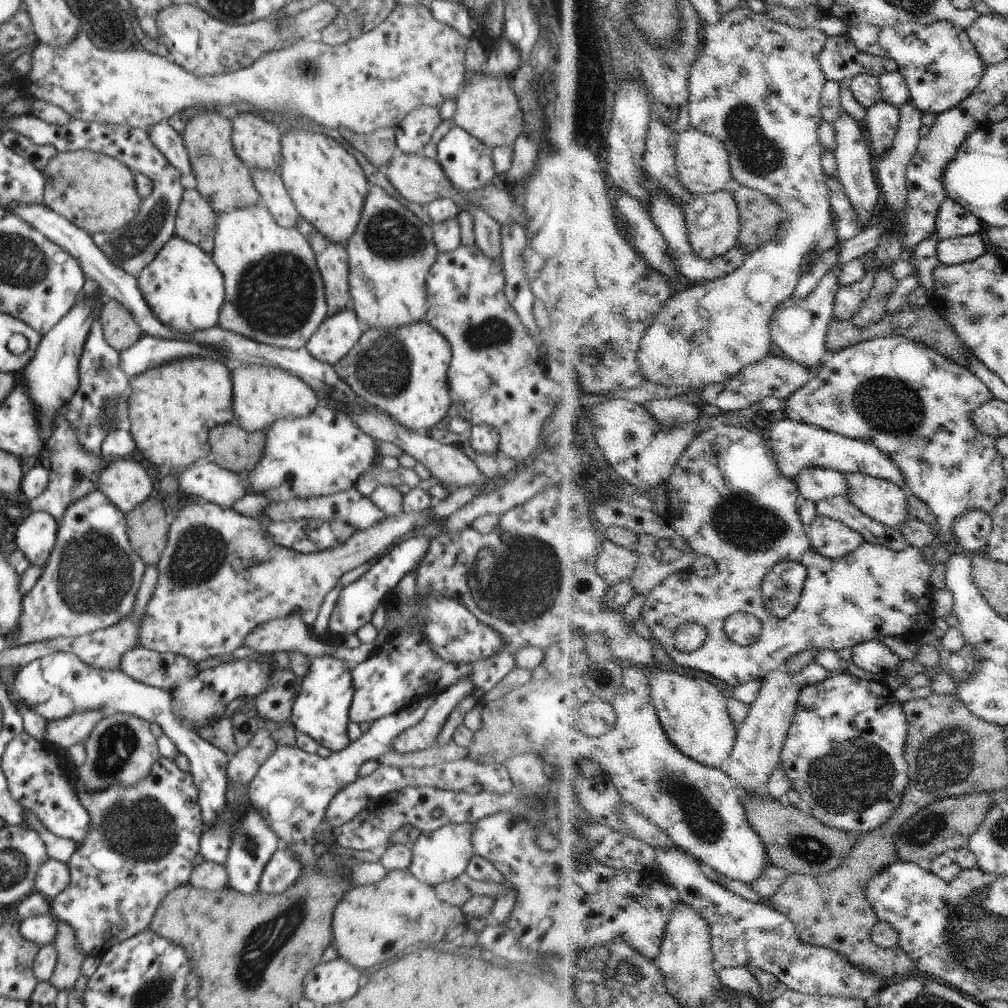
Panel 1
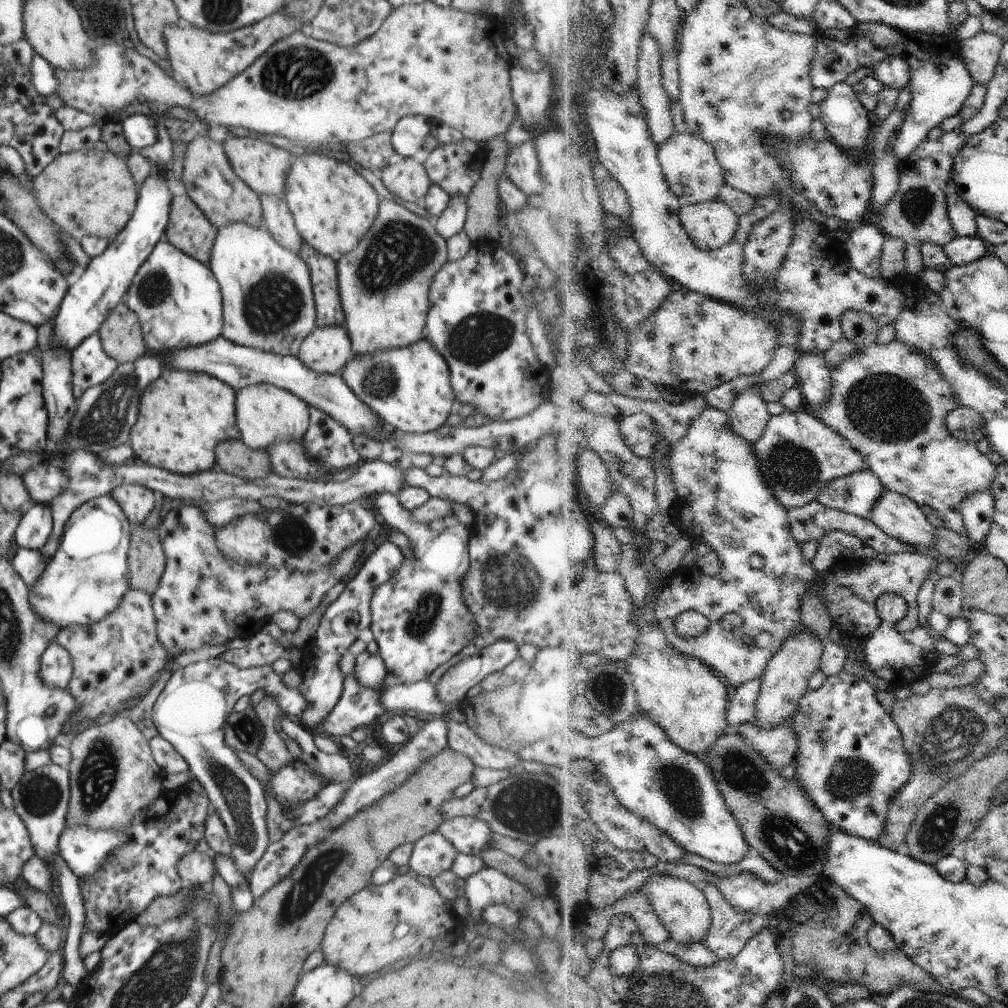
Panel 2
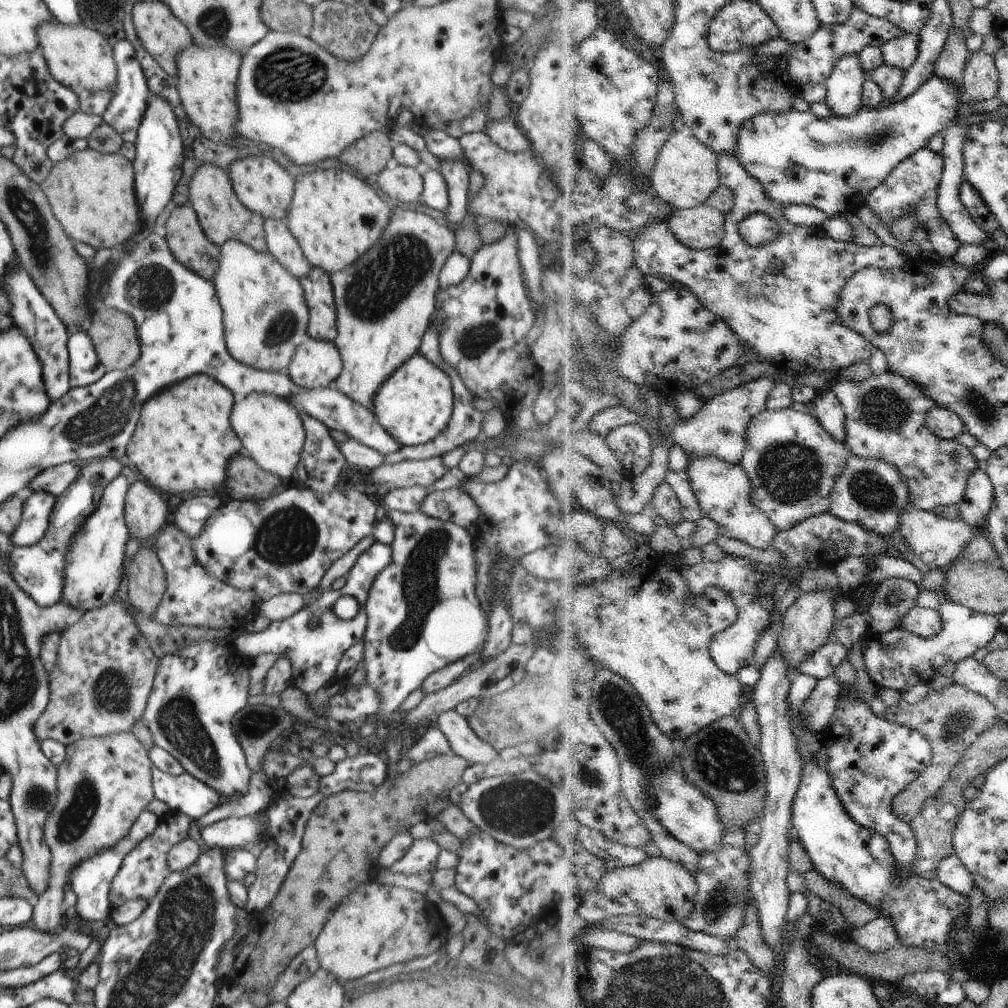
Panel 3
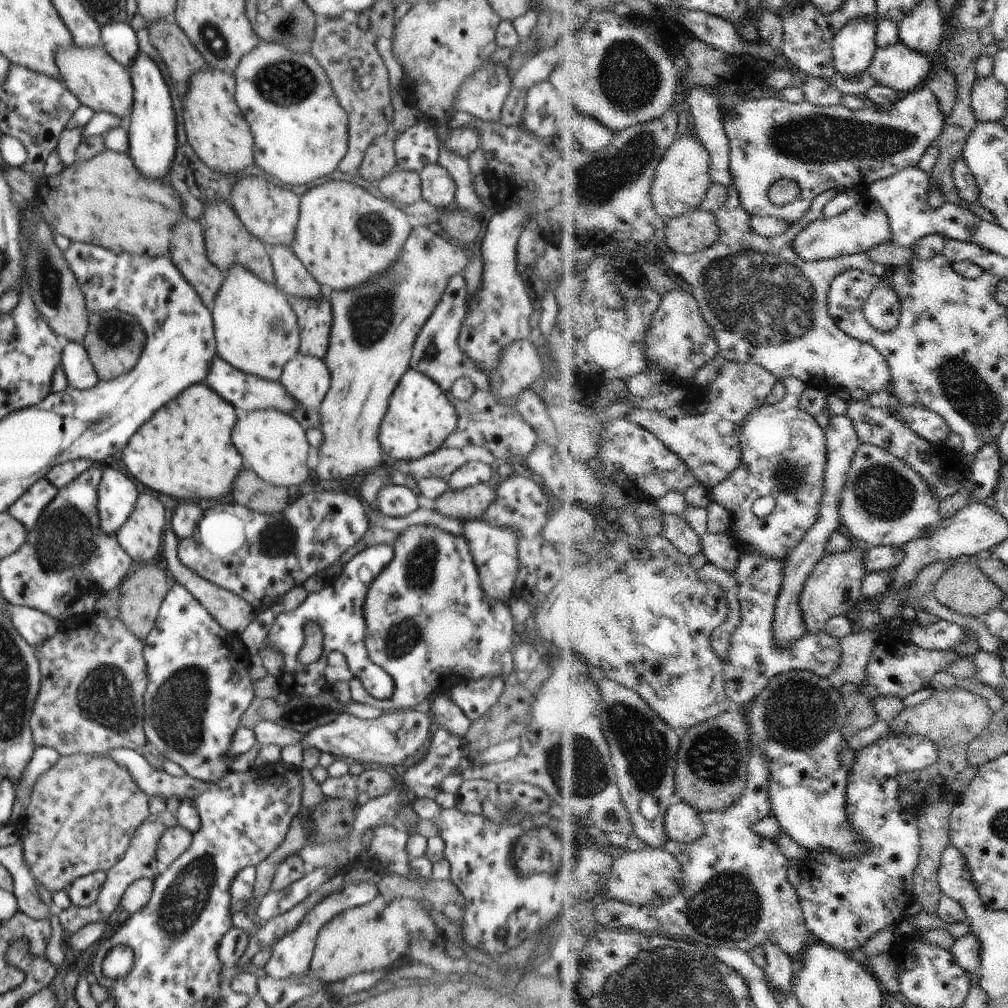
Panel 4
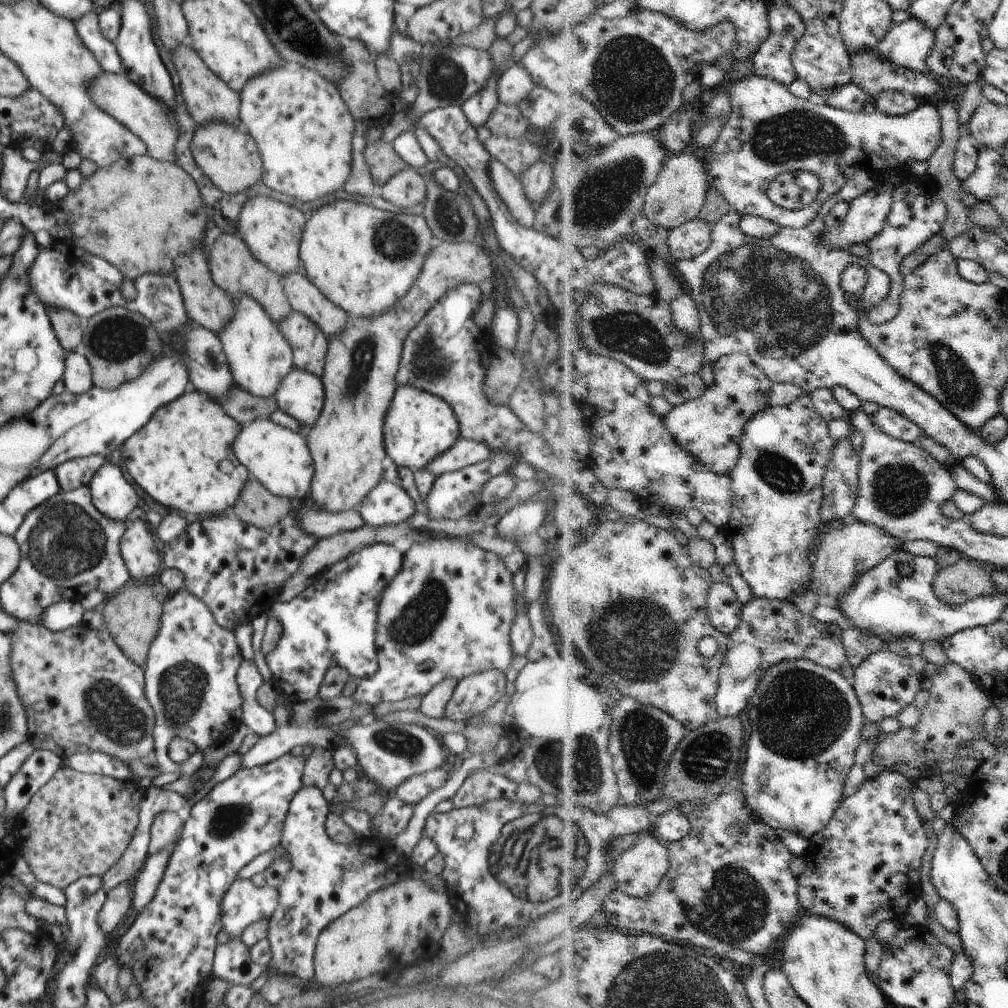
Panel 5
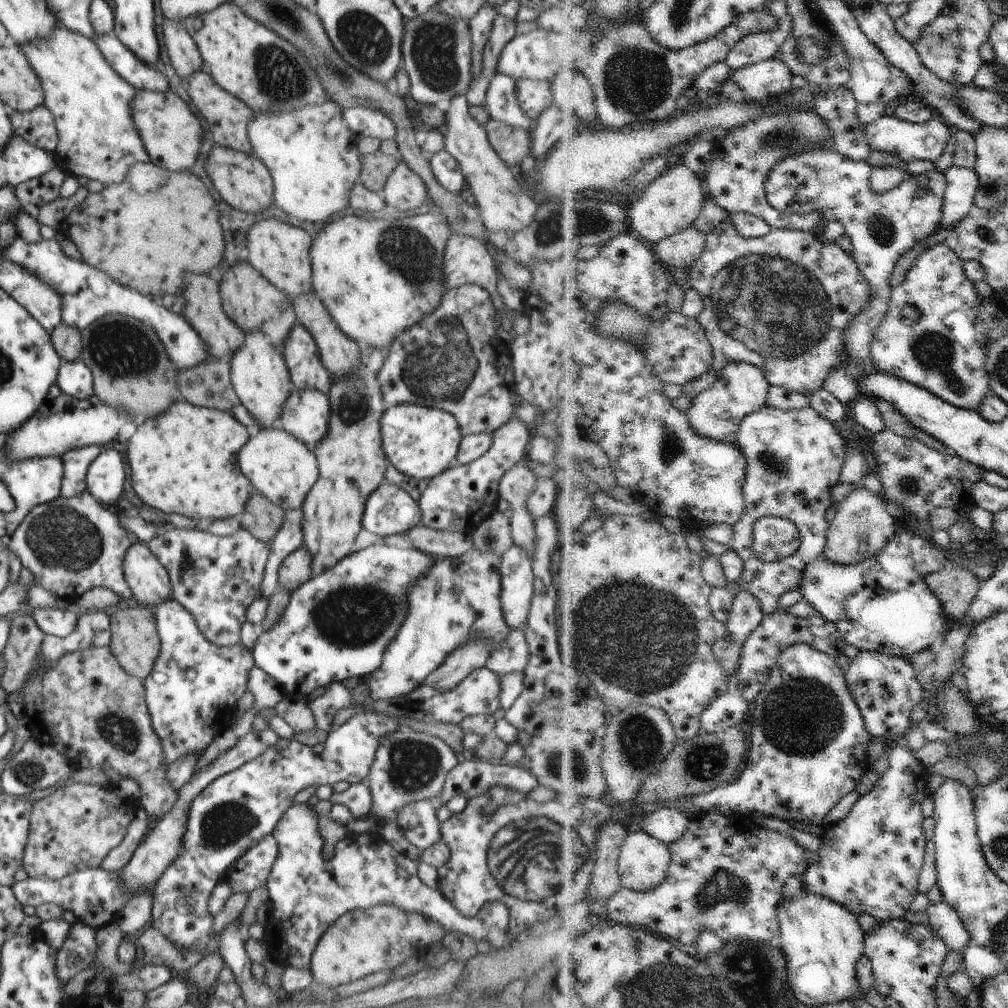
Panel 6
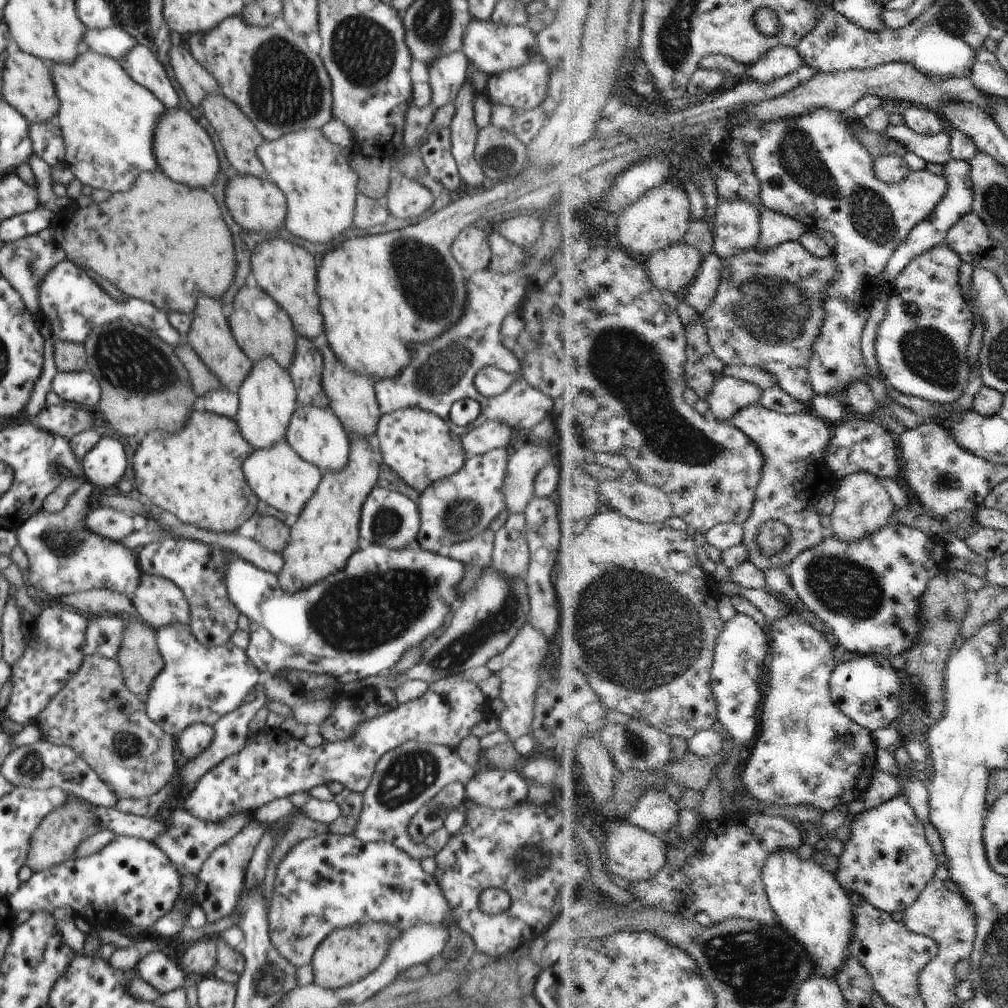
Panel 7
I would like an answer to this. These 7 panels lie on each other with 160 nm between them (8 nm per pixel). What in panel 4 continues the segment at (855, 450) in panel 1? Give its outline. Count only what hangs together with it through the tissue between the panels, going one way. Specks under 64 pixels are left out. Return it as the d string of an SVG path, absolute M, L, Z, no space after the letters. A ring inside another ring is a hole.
M795 377L785 379L783 384L788 388L785 400L774 405L765 404L744 420L740 438L744 452L743 462L728 479L713 489L714 500L731 512L731 526L729 527L734 531L730 532L729 536L733 540L741 541L735 542L740 554L763 555L765 559L767 557L787 559L787 556L797 548L797 545L820 518L820 510L826 493L826 469L829 454L826 430L821 428L817 420L805 412L799 404L807 384ZM763 496L771 496L775 500L775 506L770 515L762 518L753 512L753 504Z

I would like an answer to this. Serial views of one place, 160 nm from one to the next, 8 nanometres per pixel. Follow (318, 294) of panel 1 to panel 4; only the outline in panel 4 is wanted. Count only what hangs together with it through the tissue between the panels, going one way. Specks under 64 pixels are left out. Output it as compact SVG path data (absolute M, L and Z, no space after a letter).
M230 264L214 294L210 311L216 354L233 368L268 381L277 381L282 366L298 351L297 317L287 295L240 264Z

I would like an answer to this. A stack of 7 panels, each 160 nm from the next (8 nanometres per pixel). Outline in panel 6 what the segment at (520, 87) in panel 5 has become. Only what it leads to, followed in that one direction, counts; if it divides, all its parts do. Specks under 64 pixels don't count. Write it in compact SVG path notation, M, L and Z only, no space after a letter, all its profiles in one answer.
M497 73L490 78L483 109L488 113L489 118L512 127L530 130L533 126L533 122L519 108L516 79L513 77Z

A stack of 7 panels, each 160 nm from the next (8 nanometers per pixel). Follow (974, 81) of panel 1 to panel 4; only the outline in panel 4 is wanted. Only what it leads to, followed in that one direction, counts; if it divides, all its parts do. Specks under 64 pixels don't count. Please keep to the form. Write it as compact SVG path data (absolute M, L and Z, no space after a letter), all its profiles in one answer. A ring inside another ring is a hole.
M928 82L887 108L866 103L860 109L849 110L841 105L818 107L809 101L795 104L783 97L751 99L733 108L725 118L724 129L730 140L733 184L741 193L744 207L754 217L778 216L793 224L801 220L817 196L827 191L853 189L866 195L873 182L889 178L905 168L917 167L927 148L938 143L947 119L938 94L933 92ZM783 179L798 182L802 191L799 199L781 207L768 194L773 184Z

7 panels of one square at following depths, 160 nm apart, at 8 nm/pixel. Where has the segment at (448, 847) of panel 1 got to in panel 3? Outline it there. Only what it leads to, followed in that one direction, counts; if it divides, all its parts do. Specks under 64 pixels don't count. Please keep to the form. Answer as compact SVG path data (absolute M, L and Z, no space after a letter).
M414 839L405 854L387 867L387 871L404 875L421 875L436 869L436 860L441 850L433 839Z

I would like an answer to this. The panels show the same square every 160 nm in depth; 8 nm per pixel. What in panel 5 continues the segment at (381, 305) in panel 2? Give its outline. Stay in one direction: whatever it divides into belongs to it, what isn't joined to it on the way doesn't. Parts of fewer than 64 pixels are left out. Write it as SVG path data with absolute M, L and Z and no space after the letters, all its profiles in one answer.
M478 240L473 242L434 241L424 256L424 261L413 284L392 307L380 315L348 318L348 322L341 332L327 340L323 372L320 376L324 401L315 422L304 435L314 470L309 492L309 501L312 506L328 513L349 510L357 503L361 504L365 495L379 482L384 471L381 460L386 455L382 426L386 410L389 408L397 388L396 372L400 363L402 344L407 333L423 318L436 300L449 289L463 283L489 287L492 280L491 273L489 258L483 252L483 246Z

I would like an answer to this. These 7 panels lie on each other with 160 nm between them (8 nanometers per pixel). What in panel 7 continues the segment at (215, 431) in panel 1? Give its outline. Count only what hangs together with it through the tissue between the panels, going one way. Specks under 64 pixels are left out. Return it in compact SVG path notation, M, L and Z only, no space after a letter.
M271 516L258 517L253 540L263 549L281 555L288 544L288 528L288 524L277 520L277 518Z

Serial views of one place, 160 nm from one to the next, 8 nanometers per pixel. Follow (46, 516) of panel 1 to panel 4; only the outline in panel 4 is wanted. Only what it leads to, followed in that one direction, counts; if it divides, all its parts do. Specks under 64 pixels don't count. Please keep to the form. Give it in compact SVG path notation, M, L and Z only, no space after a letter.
M40 478L6 511L23 525L25 532L31 531L36 526L40 512L53 500L55 494L57 489L47 479Z

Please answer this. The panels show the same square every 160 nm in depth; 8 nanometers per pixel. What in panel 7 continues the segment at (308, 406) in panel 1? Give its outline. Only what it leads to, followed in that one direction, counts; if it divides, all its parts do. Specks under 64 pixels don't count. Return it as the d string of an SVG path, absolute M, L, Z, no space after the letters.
M279 441L272 447L253 449L241 463L241 470L249 489L259 501L284 513L290 519L297 518L307 500L321 482L321 471L314 464L304 461L286 442Z

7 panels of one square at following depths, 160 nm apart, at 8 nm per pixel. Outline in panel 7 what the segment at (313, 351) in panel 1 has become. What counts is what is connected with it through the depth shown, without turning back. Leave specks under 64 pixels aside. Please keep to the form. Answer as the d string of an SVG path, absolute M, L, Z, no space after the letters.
M295 405L295 410L289 418L289 424L285 431L285 442L304 460L314 464L321 472L341 470L346 463L348 455L348 436L341 428L337 416L325 408L315 408L315 406Z

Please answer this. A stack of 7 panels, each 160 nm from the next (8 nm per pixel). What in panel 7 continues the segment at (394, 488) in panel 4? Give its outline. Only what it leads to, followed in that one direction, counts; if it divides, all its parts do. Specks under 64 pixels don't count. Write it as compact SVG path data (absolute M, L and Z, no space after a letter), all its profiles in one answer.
M375 485L363 502L358 536L370 542L371 545L389 548L389 550L399 550L403 549L408 541L416 540L418 523L417 506L409 498L399 494L399 492L386 490Z

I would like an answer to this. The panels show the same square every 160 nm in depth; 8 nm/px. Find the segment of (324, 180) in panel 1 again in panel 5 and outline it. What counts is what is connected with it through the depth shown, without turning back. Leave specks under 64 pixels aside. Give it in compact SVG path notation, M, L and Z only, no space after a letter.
M338 199L306 216L298 257L307 280L349 318L359 318L380 315L409 290L433 242L421 214L390 212Z

